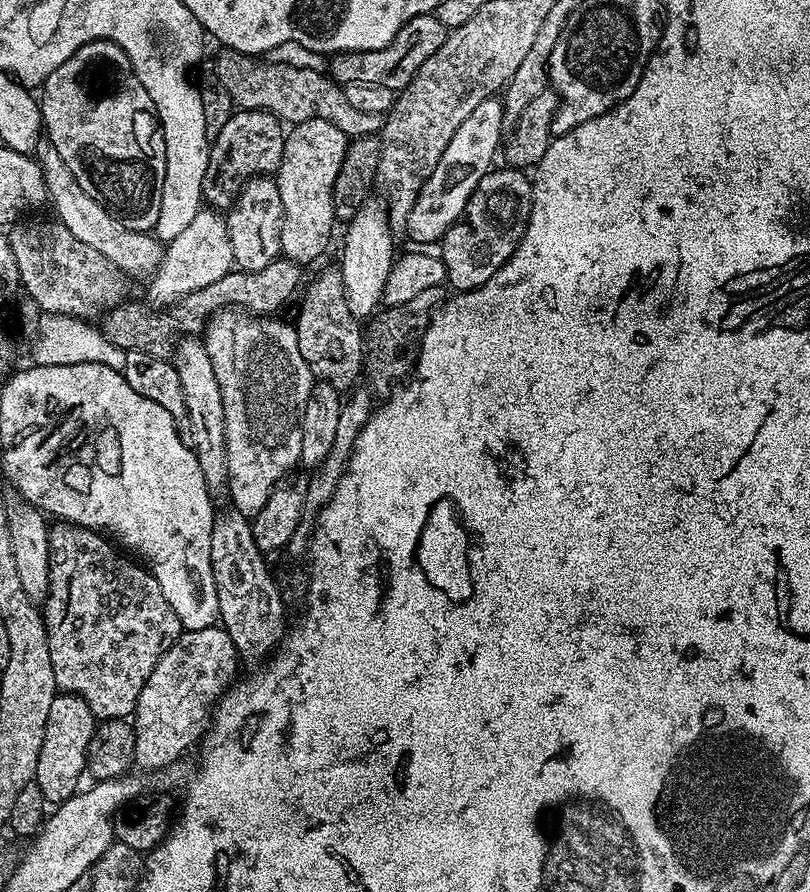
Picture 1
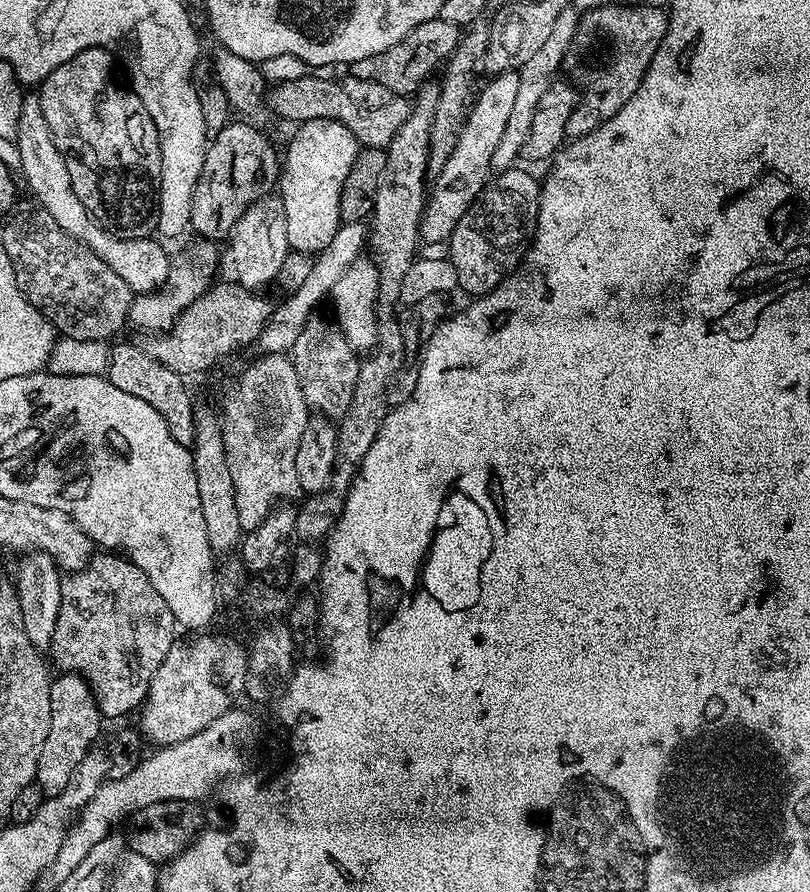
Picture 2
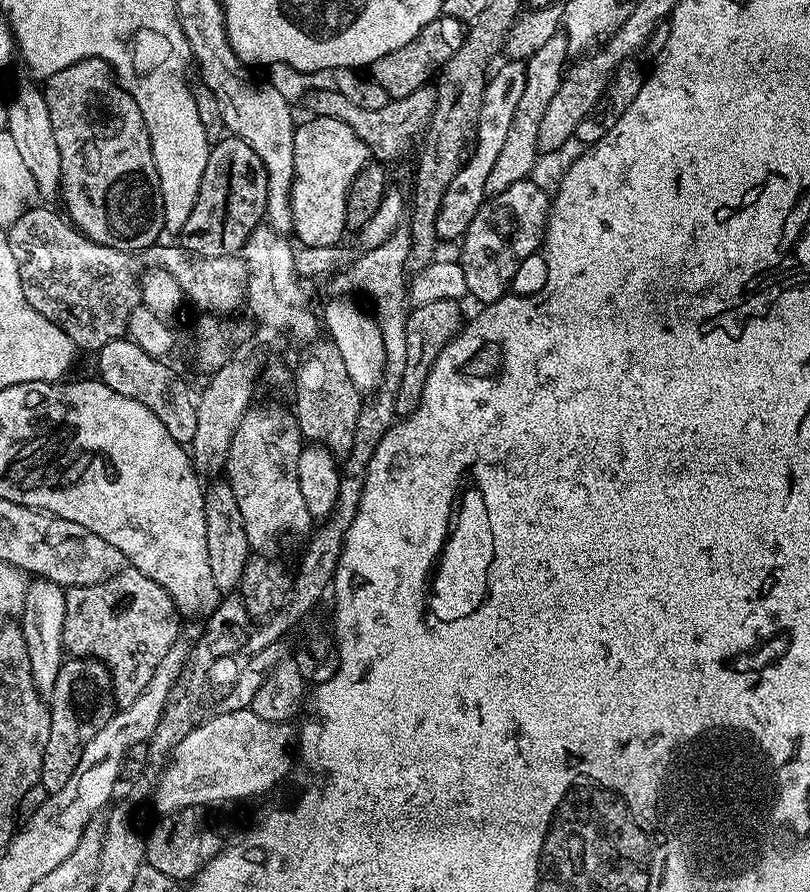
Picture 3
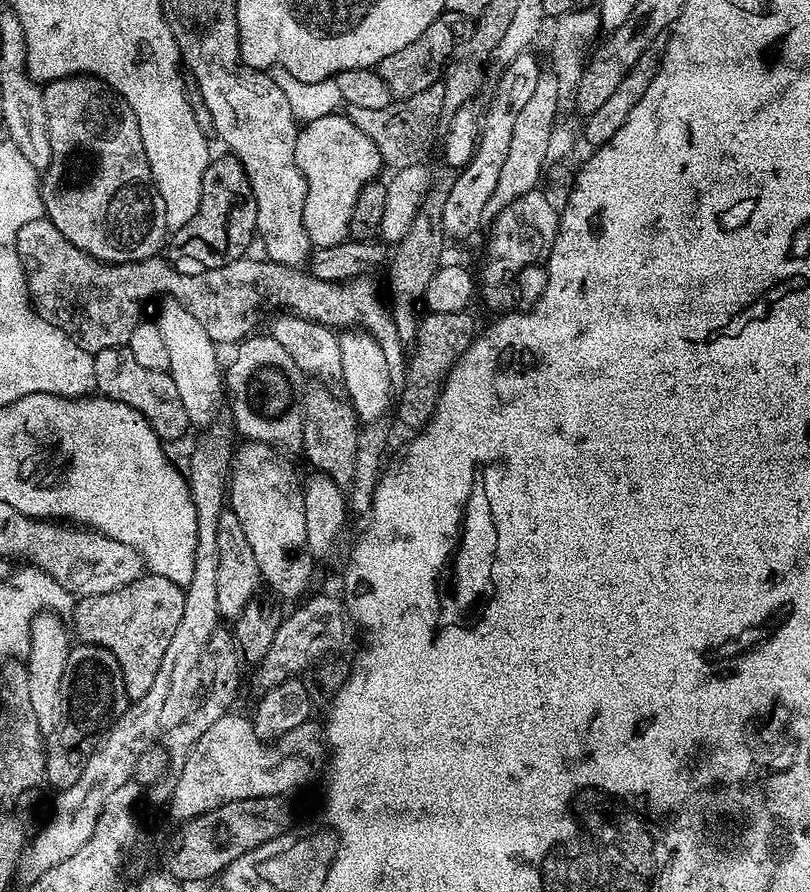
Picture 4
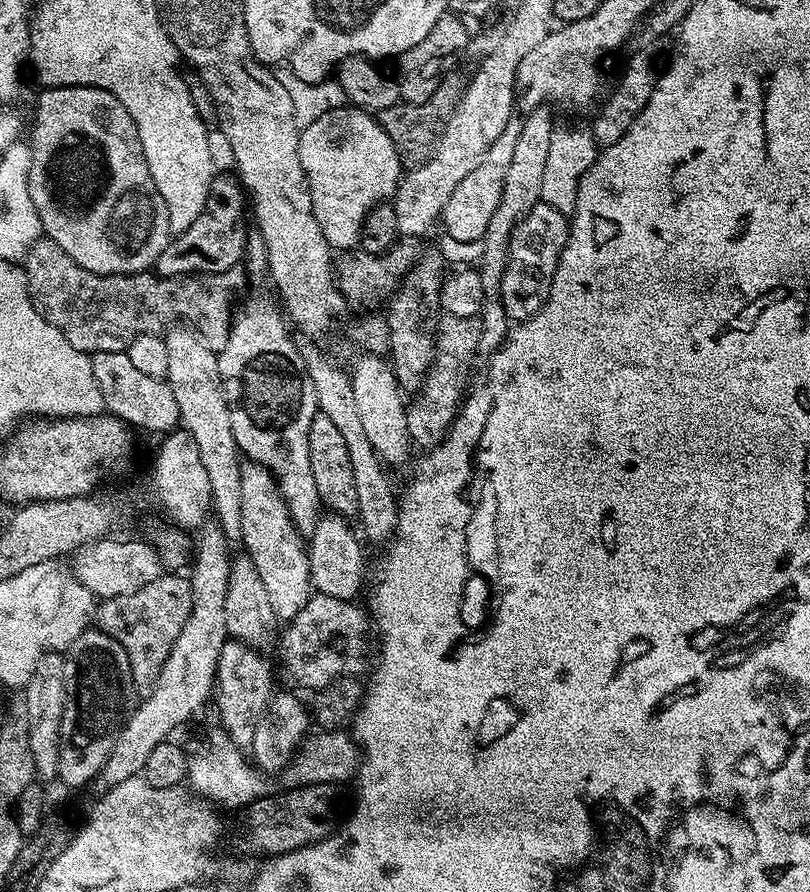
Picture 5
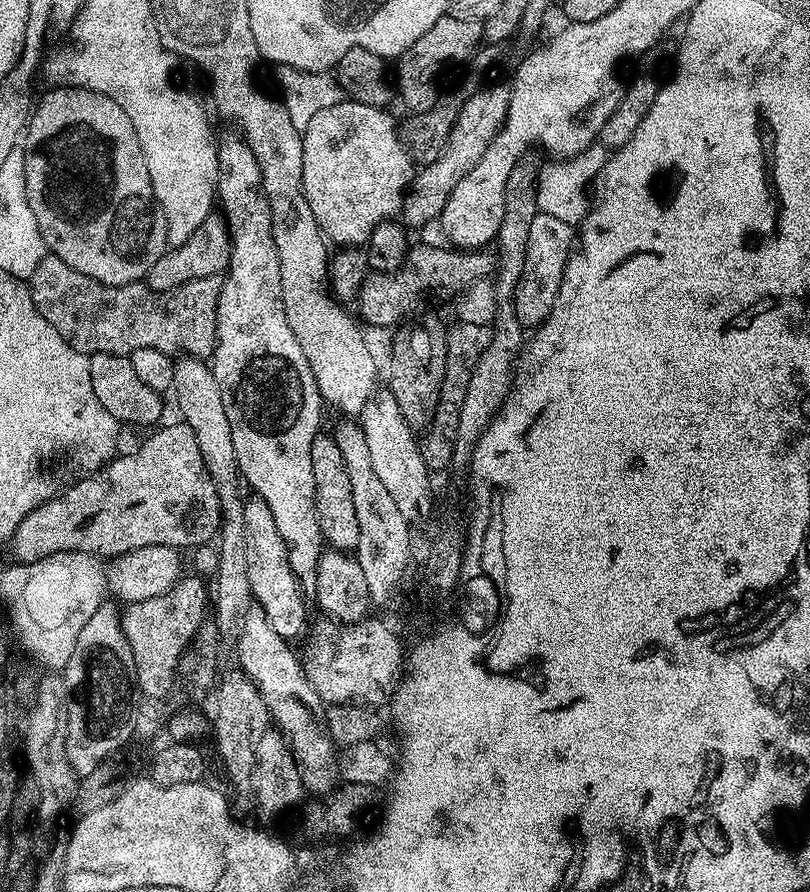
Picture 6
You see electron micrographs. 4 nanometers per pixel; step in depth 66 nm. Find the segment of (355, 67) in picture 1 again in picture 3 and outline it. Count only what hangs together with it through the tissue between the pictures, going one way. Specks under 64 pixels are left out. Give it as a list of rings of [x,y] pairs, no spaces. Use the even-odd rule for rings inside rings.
[[[441,14],[434,22],[427,24],[420,33],[406,46],[398,46],[398,50],[390,50],[390,54],[382,54],[370,65],[370,75],[382,90],[393,100],[406,98],[406,94],[414,94],[414,90],[425,87],[439,73],[441,66],[449,60],[464,41],[466,28],[459,20]]]

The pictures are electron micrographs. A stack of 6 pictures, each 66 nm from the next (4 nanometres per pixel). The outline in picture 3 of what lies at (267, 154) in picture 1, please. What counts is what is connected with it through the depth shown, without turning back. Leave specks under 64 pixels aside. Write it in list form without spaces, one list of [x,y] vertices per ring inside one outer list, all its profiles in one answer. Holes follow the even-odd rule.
[[[231,134],[215,141],[208,149],[206,170],[202,170],[202,186],[198,186],[198,202],[186,218],[186,226],[178,233],[178,244],[193,252],[195,257],[222,258],[243,253],[244,243],[250,238],[255,228],[261,227],[266,210],[266,170],[262,158],[246,146],[237,136]]]

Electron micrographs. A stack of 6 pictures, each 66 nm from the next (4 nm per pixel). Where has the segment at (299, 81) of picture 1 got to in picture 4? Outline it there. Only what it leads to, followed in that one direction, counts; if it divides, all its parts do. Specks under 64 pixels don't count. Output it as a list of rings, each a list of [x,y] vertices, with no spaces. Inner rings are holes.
[[[437,82],[426,86],[422,94],[414,94],[405,100],[393,99],[392,103],[382,106],[382,110],[362,110],[362,106],[347,106],[346,114],[378,146],[381,161],[389,164],[389,169],[414,168],[425,163],[424,159],[432,152],[432,147],[437,147],[436,135],[441,135],[440,119],[446,116],[446,86]]]

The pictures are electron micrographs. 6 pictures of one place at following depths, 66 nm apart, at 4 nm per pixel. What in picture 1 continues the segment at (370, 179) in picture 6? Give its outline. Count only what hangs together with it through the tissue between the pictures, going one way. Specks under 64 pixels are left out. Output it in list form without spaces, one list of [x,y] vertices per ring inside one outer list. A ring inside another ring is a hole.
[[[322,118],[293,124],[285,135],[282,162],[279,170],[274,174],[278,194],[282,194],[282,210],[284,211],[284,221],[280,223],[280,251],[283,259],[307,266],[314,263],[327,250],[328,243],[332,240],[332,224],[334,225],[336,220],[336,211],[332,205],[334,178],[342,166],[342,158],[348,149],[349,139],[349,136],[342,134],[342,130],[338,130],[338,126],[333,126],[331,122],[322,122]]]

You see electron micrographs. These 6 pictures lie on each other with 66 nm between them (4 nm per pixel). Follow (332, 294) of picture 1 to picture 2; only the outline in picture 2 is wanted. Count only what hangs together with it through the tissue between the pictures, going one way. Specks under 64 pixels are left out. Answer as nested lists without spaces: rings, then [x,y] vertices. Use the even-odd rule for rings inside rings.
[[[309,318],[294,346],[290,350],[290,359],[296,365],[298,378],[302,382],[302,394],[313,413],[329,418],[342,418],[348,413],[350,402],[354,398],[356,385],[361,383],[358,353],[346,342],[339,324],[328,320]]]

